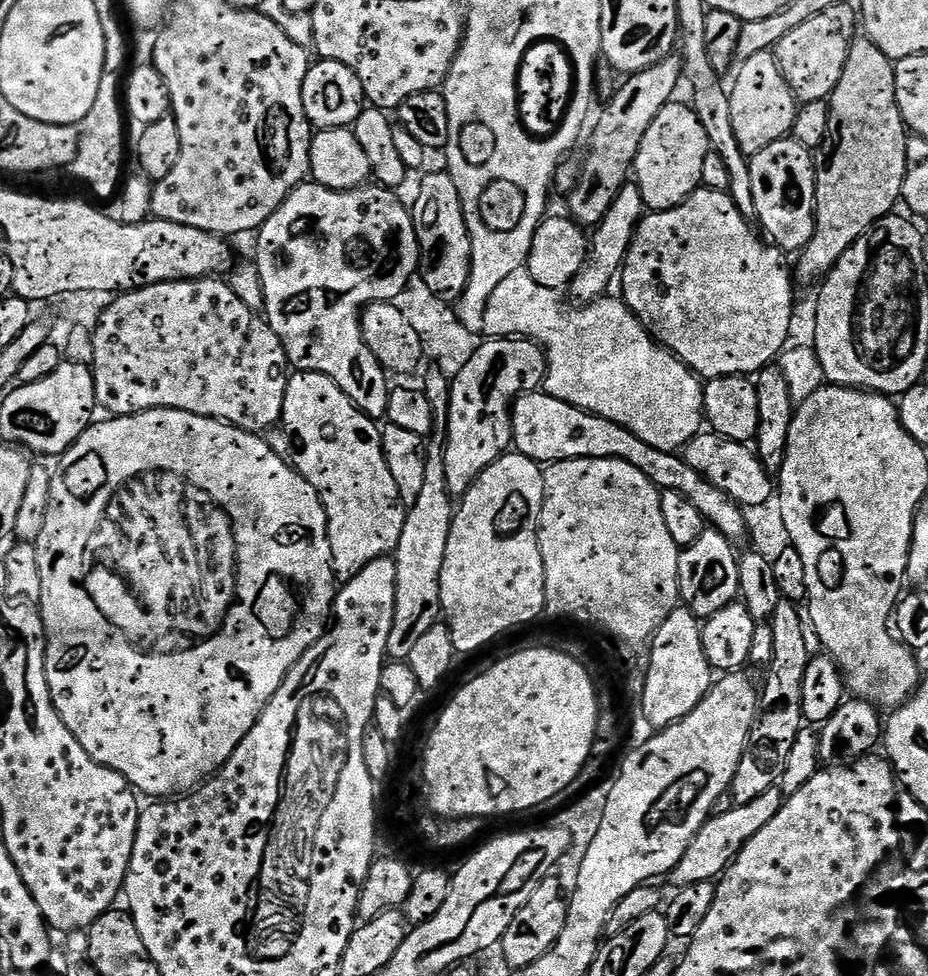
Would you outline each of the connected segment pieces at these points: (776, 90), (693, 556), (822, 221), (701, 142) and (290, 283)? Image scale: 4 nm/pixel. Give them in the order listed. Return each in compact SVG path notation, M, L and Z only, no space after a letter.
M775 51L754 54L750 61L741 63L735 69L736 81L730 84L728 97L730 98L730 119L734 121L734 138L738 138L738 146L742 154L749 158L762 154L766 146L774 146L774 142L787 140L792 136L792 127L796 121L798 101L792 93L782 70L776 61Z
M706 530L698 542L683 549L678 562L680 575L680 598L683 607L690 609L695 616L707 618L718 614L730 606L740 595L738 582L738 552L735 552L733 541L715 530Z
M857 35L852 41L846 70L842 70L842 78L838 78L838 86L834 86L827 101L830 130L826 134L826 142L818 149L816 160L816 229L814 238L810 238L804 251L799 253L797 260L800 261L794 264L795 279L799 283L801 280L804 284L813 285L831 272L842 254L846 254L858 238L866 236L872 225L889 215L895 204L901 203L900 191L906 178L906 146L910 135L898 110L896 65L867 35Z
M687 103L668 104L650 122L646 138L636 155L634 183L639 186L648 212L665 212L690 198L702 185L702 162L710 150L708 135L698 114Z
M305 182L299 184L291 192L286 198L286 202L282 202L282 206L278 206L278 210L274 210L274 214L270 214L268 221L258 229L254 236L254 239L256 239L256 257L254 257L254 263L258 274L262 278L262 290L264 291L262 312L268 324L274 330L274 334L278 334L278 338L286 350L286 358L289 365L297 372L326 374L326 378L338 382L338 386L342 386L344 393L367 416L373 418L387 417L388 394L390 391L388 380L390 380L390 376L389 373L385 372L384 367L380 365L378 358L374 358L370 346L366 346L364 335L362 334L362 326L360 325L360 313L364 305L373 304L375 300L399 301L401 299L399 296L407 290L408 283L412 280L412 275L414 277L417 275L420 266L420 243L414 230L412 213L409 205L407 203L403 204L396 196L399 195L393 189L381 188L375 182L369 182L359 188L351 188L350 190L332 190L315 182Z

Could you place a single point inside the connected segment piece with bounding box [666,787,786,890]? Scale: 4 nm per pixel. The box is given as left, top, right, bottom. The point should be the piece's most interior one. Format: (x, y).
(711, 851)

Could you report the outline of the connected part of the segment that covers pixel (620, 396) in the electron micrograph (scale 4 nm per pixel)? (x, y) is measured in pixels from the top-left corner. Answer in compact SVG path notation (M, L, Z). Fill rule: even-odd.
M526 266L514 270L490 296L483 333L491 339L522 337L535 341L545 350L548 362L543 391L596 416L618 422L655 449L681 451L700 434L706 420L703 381L656 340L623 299L603 296L594 303L576 307L566 304L562 296L563 293L555 288L538 286Z

